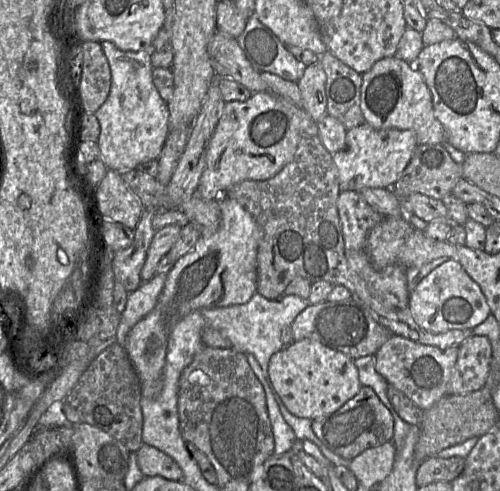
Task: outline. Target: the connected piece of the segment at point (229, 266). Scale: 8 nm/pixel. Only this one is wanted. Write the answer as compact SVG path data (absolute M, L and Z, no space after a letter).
M222 196L218 202L221 211L219 229L210 237L200 237L194 248L175 262L167 273L154 309L127 334L124 348L140 380L141 397L154 398L161 392L168 340L179 321L195 310L245 304L257 291L258 226L251 214L236 200Z

